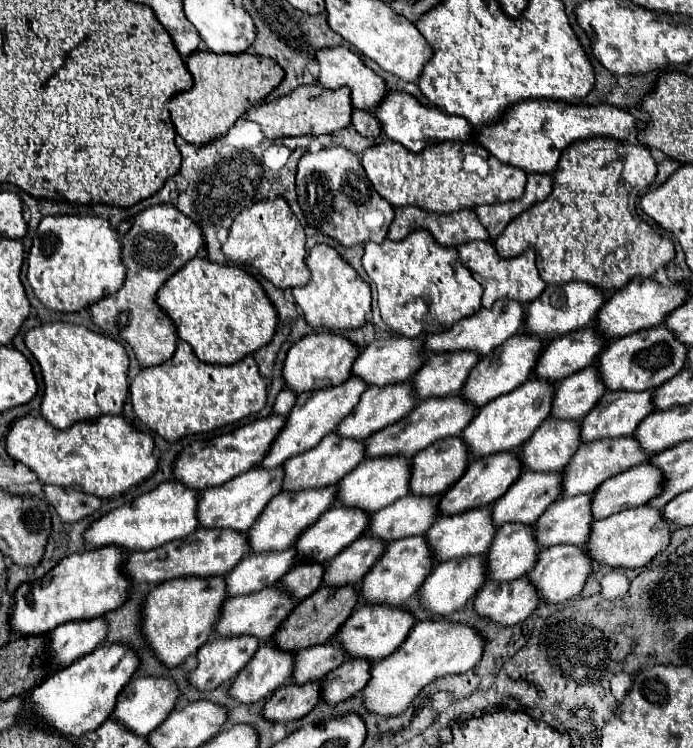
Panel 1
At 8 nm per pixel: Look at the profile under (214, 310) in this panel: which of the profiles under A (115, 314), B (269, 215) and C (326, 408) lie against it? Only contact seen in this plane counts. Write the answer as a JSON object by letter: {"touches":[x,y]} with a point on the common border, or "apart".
{"A":{"touches":[161,305]},"B":{"touches":[237,265]},"C":"apart"}

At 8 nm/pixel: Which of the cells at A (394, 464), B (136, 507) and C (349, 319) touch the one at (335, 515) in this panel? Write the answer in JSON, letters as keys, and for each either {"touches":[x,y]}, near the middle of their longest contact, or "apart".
{"A":{"touches":[354,507]},"B":"apart","C":"apart"}

